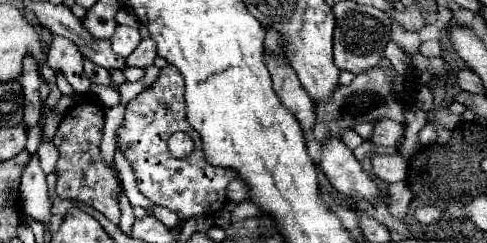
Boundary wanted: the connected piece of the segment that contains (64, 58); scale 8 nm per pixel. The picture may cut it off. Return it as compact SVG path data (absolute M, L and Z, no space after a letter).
M55 34L47 60L49 60L49 66L53 70L61 70L67 76L69 84L73 86L73 90L77 94L83 94L83 92L89 90L91 82L83 74L83 56L81 56L75 42L71 42L65 36Z

